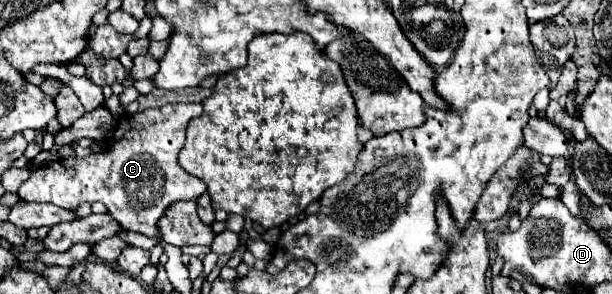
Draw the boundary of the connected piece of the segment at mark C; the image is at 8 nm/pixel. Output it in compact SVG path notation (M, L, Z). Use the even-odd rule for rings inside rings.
M169 104L139 112L127 118L133 126L125 128L125 124L121 124L113 130L109 152L91 154L87 158L71 156L41 166L17 194L21 200L51 202L65 210L75 210L83 202L103 202L123 228L161 240L161 234L157 234L157 218L161 218L165 208L175 200L193 200L207 192L205 182L185 172L177 162L185 146L187 124L201 114L203 104Z

